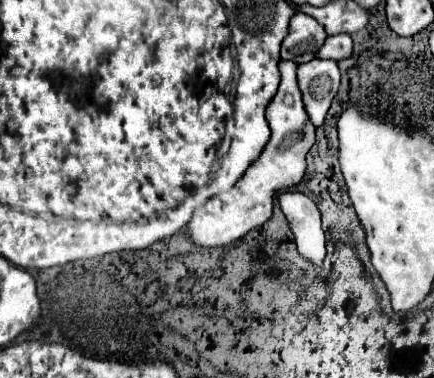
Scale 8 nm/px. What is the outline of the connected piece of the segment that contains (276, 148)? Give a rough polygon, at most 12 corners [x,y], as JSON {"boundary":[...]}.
{"boundary":[[296,80],[266,108],[272,136],[230,192],[194,212],[196,244],[224,246],[272,216],[274,194],[296,186],[316,128]]}

